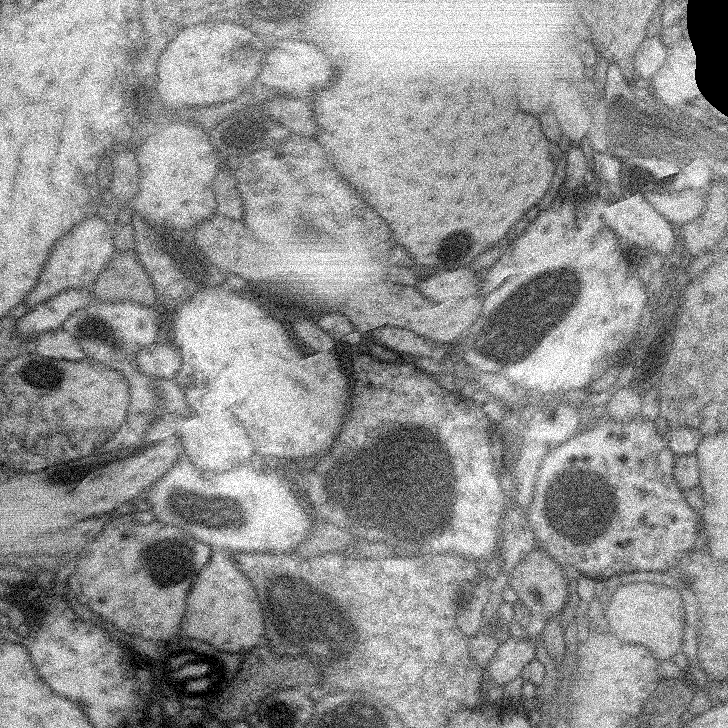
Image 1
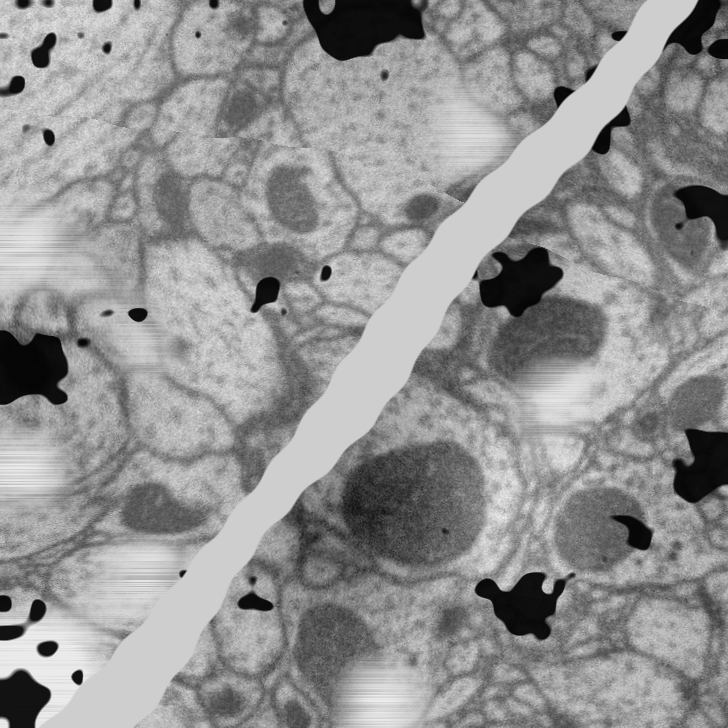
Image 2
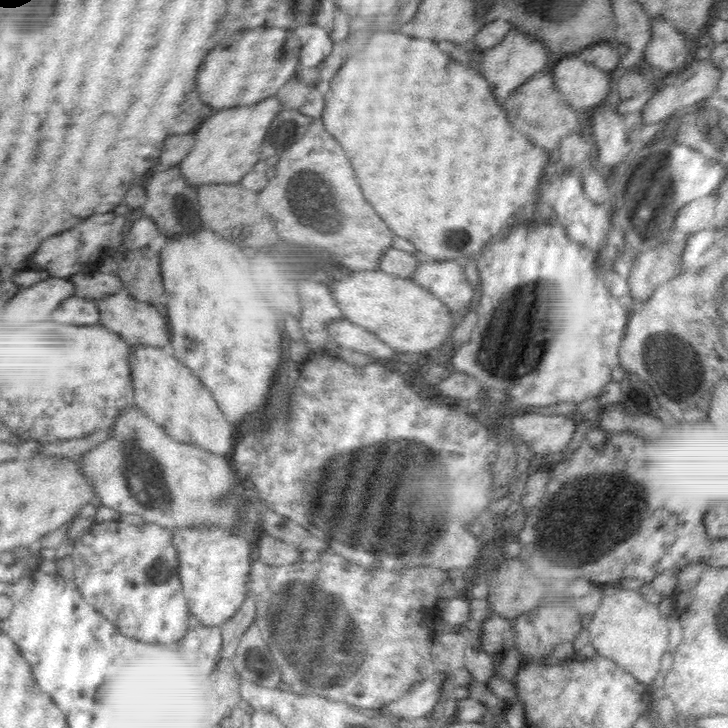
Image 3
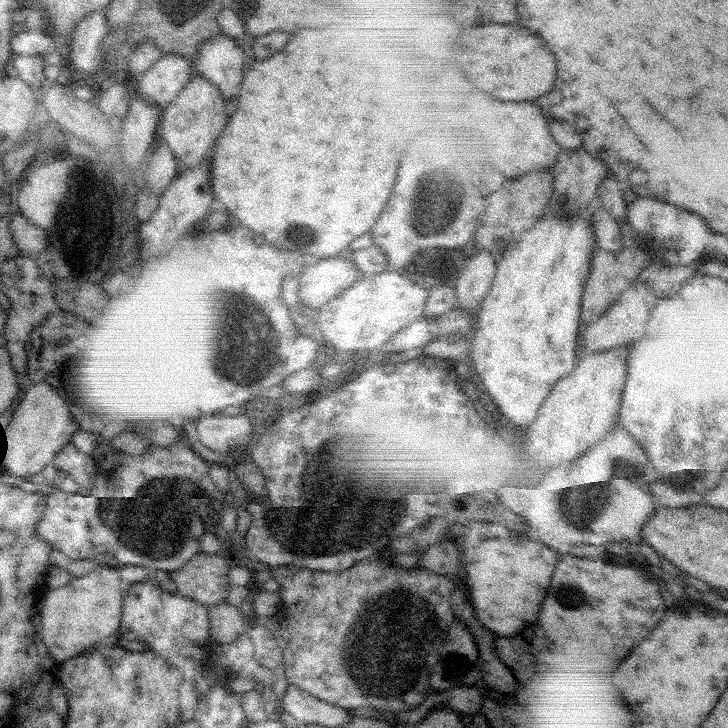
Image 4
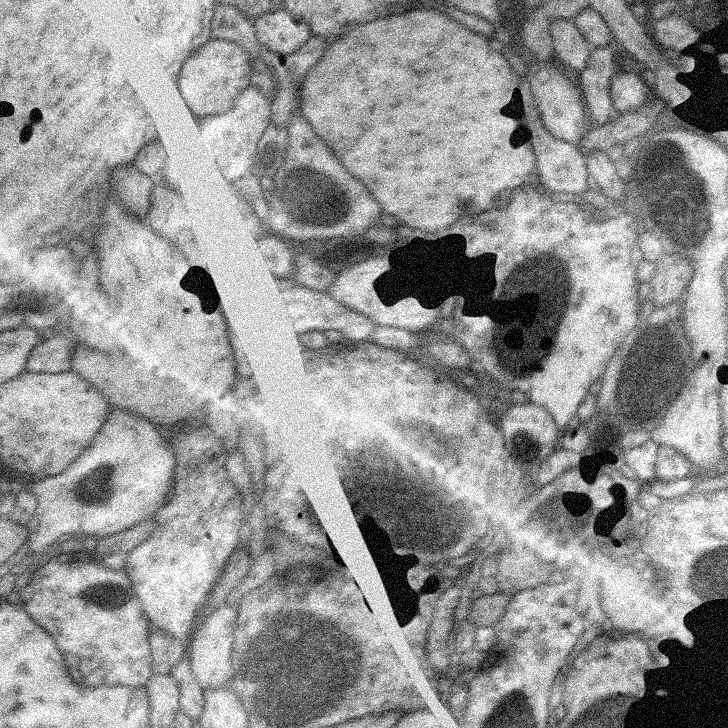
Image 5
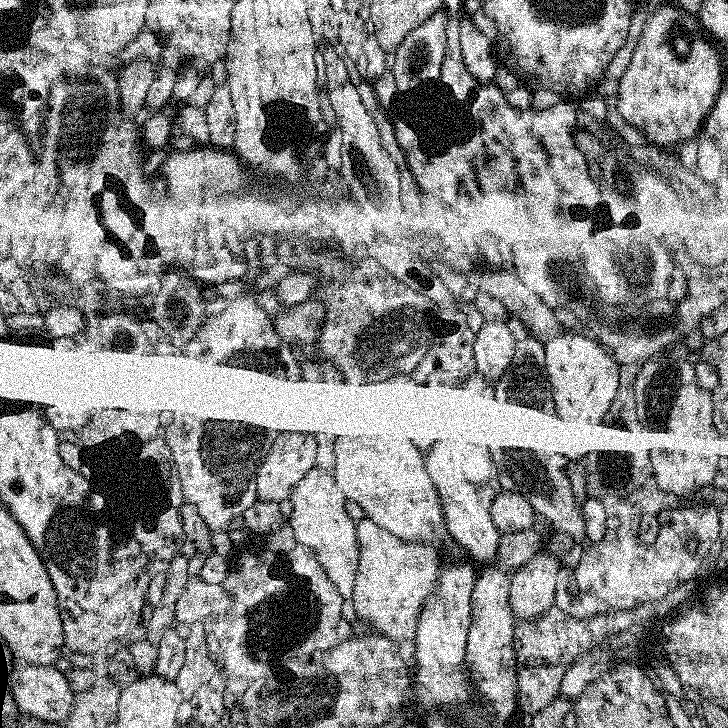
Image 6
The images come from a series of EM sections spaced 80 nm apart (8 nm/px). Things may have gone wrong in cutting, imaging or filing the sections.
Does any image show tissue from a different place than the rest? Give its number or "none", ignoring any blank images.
6

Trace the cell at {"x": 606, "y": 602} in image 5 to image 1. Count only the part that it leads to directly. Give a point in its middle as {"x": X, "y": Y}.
{"x": 650, "y": 614}

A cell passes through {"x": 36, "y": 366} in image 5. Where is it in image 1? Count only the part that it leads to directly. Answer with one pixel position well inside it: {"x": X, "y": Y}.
{"x": 58, "y": 345}

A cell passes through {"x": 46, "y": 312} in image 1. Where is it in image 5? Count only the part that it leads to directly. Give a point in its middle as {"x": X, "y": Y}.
{"x": 5, "y": 359}

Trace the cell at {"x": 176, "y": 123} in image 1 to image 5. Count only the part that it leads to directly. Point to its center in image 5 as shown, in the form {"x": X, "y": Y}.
{"x": 229, "y": 143}

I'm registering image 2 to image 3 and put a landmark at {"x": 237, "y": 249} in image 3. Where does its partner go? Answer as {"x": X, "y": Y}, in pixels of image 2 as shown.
{"x": 216, "y": 248}

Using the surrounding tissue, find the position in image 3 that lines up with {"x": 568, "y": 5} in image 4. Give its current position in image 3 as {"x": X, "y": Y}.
{"x": 180, "y": 25}

